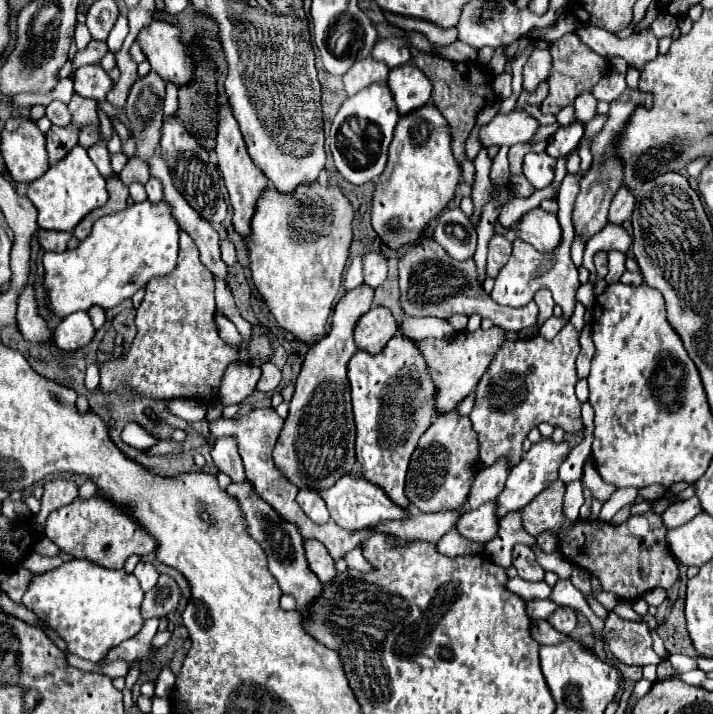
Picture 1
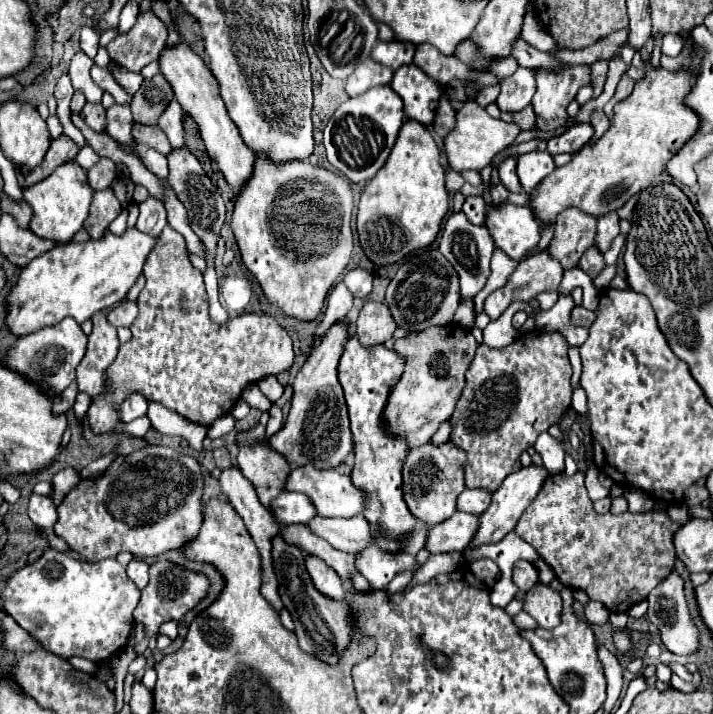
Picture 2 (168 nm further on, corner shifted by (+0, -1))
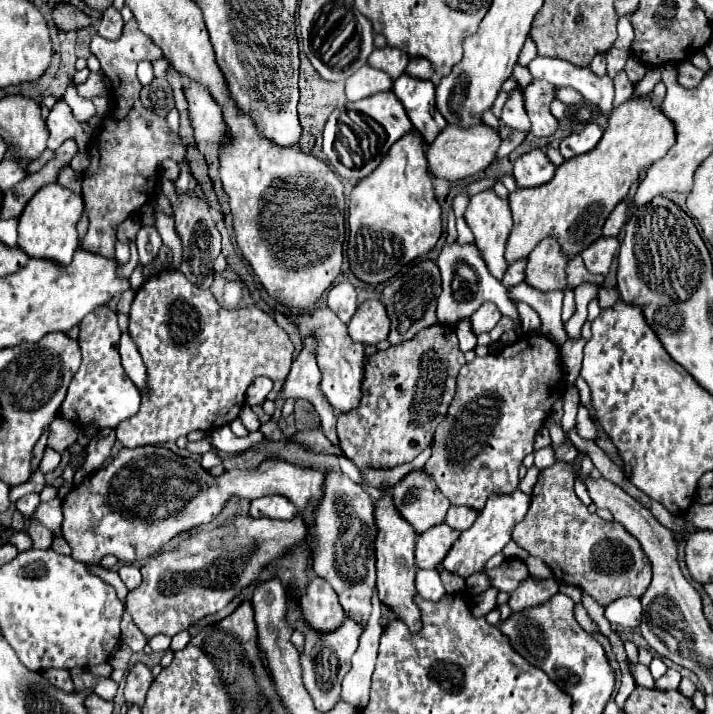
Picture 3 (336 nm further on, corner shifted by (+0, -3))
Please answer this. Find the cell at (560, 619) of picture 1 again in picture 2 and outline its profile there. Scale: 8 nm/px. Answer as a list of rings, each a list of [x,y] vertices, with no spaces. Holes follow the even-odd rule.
[[[535,585],[525,597],[525,611],[543,627],[553,629],[561,621],[563,599],[549,585]]]

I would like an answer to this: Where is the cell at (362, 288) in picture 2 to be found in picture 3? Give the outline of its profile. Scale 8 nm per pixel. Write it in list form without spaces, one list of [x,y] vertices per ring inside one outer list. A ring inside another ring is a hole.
[[[337,283],[331,291],[329,291],[329,299],[327,299],[329,309],[343,321],[349,323],[355,309],[357,309],[357,293],[353,289],[353,285],[349,283]]]

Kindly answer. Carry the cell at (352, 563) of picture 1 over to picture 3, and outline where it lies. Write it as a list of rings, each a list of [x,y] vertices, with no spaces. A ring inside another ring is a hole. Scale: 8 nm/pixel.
[[[419,569],[415,585],[417,585],[417,593],[427,601],[439,601],[443,595],[447,595],[447,591],[441,583],[441,577],[435,569],[431,569],[431,571]]]

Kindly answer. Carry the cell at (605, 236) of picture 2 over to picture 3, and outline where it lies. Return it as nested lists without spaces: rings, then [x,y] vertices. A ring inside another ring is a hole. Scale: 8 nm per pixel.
[[[611,237],[597,239],[591,247],[587,247],[581,253],[587,271],[591,271],[593,275],[607,275],[617,247],[619,247],[617,239],[611,239]]]

